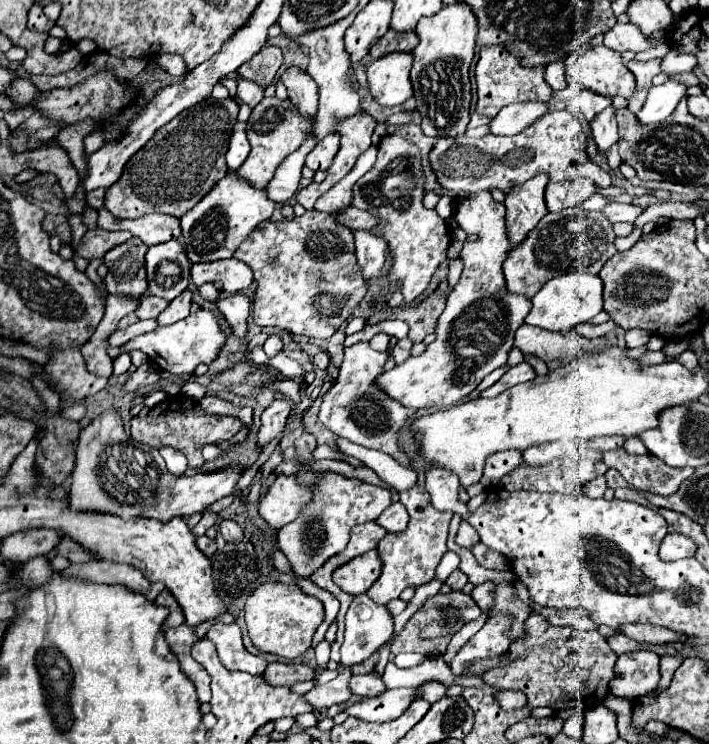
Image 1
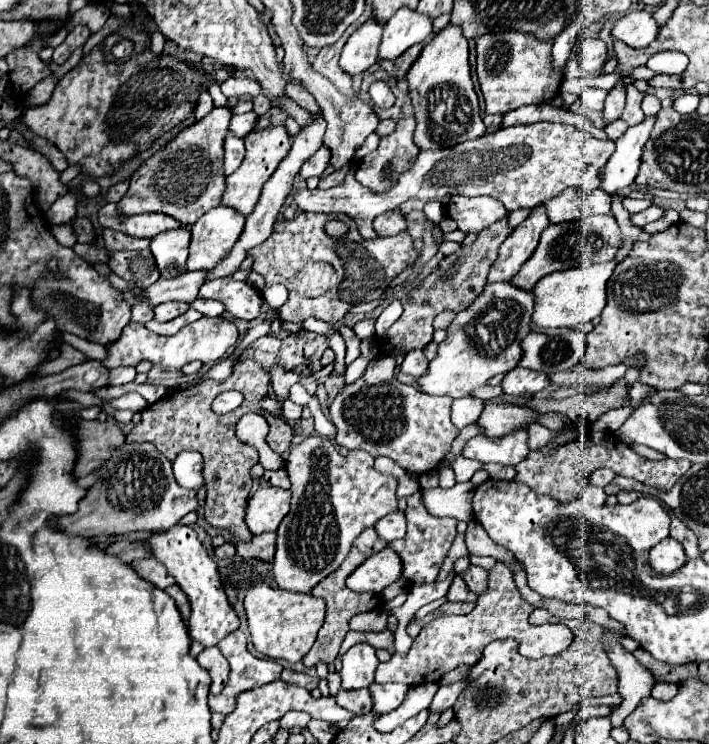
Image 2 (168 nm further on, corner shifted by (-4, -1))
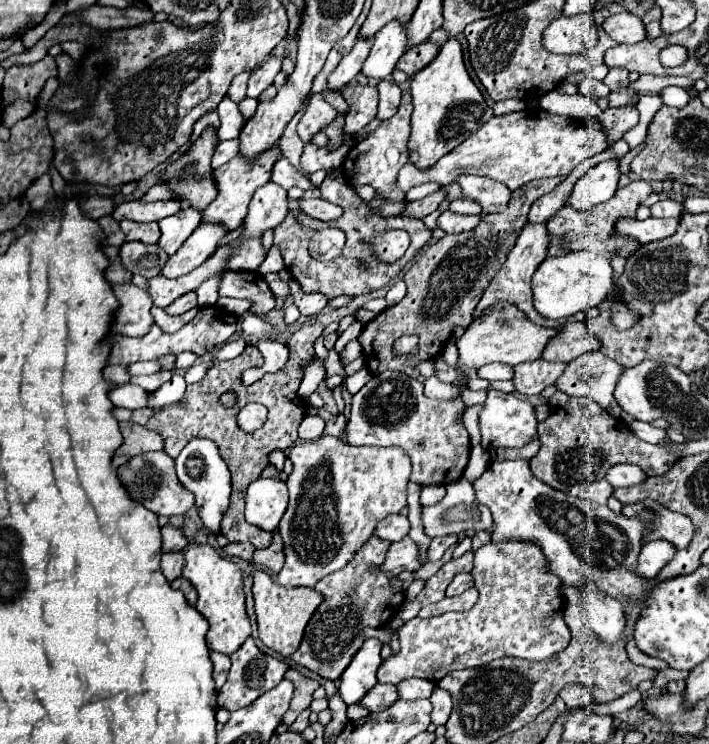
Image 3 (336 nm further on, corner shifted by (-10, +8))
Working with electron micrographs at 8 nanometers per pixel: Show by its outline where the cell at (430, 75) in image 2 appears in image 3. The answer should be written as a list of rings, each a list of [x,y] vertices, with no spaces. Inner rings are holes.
[[[450,37],[436,61],[432,61],[428,67],[424,67],[420,73],[412,77],[412,133],[408,139],[408,151],[410,151],[410,163],[414,163],[418,169],[428,169],[450,153],[456,145],[460,145],[464,139],[474,135],[494,113],[492,109],[484,103],[482,93],[470,79],[466,67],[464,67],[464,57],[462,57],[462,47],[460,43]]]

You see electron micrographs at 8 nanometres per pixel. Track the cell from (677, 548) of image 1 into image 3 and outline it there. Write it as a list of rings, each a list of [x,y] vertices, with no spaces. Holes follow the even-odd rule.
[[[668,541],[644,543],[640,557],[638,557],[636,573],[640,573],[640,577],[656,577],[660,573],[660,569],[672,559],[674,553],[676,553],[676,549]]]

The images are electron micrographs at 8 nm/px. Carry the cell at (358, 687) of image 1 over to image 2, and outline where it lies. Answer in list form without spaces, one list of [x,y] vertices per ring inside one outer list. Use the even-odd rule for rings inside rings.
[[[372,682],[372,686],[370,686],[370,694],[372,694],[372,702],[374,702],[372,712],[384,714],[384,712],[398,708],[402,704],[402,698],[406,696],[406,692],[408,692],[408,686],[402,686],[402,684]]]

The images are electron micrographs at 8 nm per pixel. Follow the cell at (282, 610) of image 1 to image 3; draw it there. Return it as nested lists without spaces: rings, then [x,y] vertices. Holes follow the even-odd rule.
[[[254,571],[254,607],[256,607],[256,617],[258,617],[258,633],[260,641],[274,649],[276,653],[288,657],[292,655],[304,635],[304,627],[316,607],[320,605],[322,597],[318,591],[308,589],[308,587],[282,587],[272,581],[272,577],[264,571]]]

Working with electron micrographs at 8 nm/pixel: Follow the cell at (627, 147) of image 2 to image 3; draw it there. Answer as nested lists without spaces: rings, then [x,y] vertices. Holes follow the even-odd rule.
[[[614,159],[592,167],[584,177],[576,181],[564,205],[576,211],[588,211],[600,203],[606,203],[618,189],[618,177],[620,177],[618,161]]]

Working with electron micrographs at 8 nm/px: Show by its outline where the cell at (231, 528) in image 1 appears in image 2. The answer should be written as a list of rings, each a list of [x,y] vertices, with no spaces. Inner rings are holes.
[[[254,534],[250,542],[238,542],[236,552],[244,558],[260,558],[270,562],[276,550],[276,534]]]

